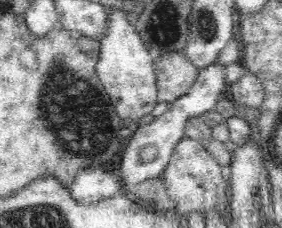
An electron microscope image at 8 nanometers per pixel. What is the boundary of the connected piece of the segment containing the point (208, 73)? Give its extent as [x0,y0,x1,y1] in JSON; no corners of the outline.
[121,62,229,193]

